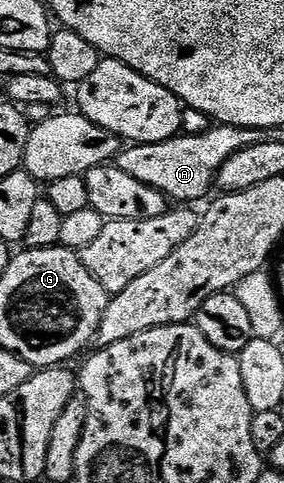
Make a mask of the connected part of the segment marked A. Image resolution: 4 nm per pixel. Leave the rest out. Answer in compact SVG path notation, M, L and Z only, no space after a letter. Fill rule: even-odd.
M217 125L202 136L182 133L163 143L135 143L126 146L117 156L115 165L123 169L123 173L135 177L135 181L143 181L143 185L151 185L151 189L159 189L174 204L193 205L196 199L201 199L209 190L214 190L217 174L230 157L243 149L264 143L266 139L266 132L263 131Z

